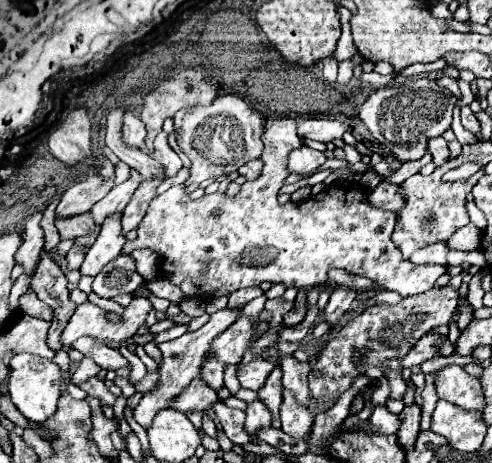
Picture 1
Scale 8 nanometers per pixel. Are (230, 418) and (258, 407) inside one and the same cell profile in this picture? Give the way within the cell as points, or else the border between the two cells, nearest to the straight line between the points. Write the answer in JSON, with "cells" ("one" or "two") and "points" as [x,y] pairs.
{"cells":"two","points":[[245,411],[244,429],[247,431],[249,442]]}

